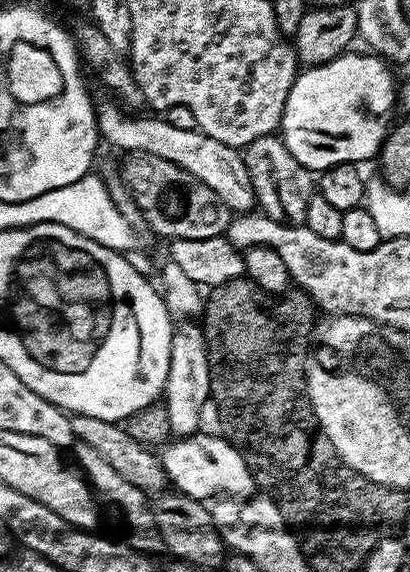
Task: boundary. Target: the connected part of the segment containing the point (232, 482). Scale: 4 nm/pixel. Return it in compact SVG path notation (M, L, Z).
M200 432L192 436L181 436L170 441L160 451L159 457L172 485L177 485L174 487L180 493L192 498L213 500L218 496L249 496L254 493L252 470L241 453L224 436L217 437Z

